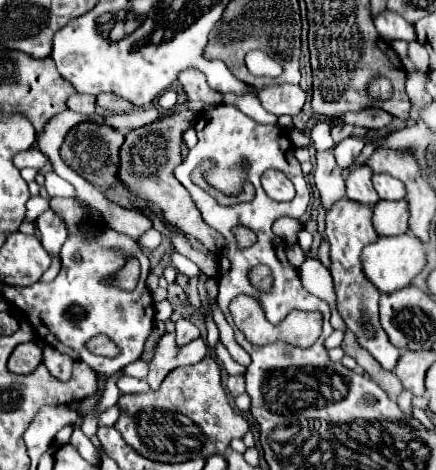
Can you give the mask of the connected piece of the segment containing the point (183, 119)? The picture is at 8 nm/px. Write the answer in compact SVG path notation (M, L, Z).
M186 109L181 113L161 117L159 121L149 123L147 127L139 127L135 131L129 131L125 135L125 143L121 147L119 177L129 187L129 191L137 193L143 199L153 201L155 205L159 205L167 223L175 225L177 229L181 229L187 235L197 237L207 247L207 251L211 251L213 255L219 255L221 249L225 247L223 245L225 237L203 221L201 211L197 209L189 191L173 175L175 167L181 163L183 133L187 129L193 129L193 127L195 127L195 113Z

